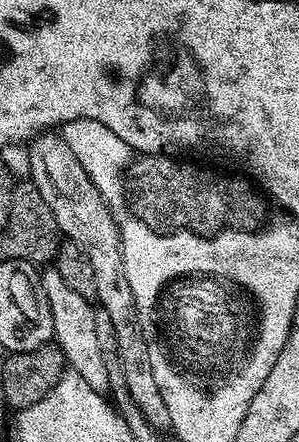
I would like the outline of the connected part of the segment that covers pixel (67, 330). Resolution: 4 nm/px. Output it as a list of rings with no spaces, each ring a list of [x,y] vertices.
[[[46,267],[41,270],[40,284],[42,286],[42,296],[46,298],[46,305],[50,309],[50,318],[52,319],[52,327],[54,328],[53,340],[56,342],[62,354],[66,356],[66,364],[73,372],[80,375],[80,379],[84,379],[84,383],[88,383],[88,387],[92,387],[92,391],[103,395],[110,393],[110,379],[108,367],[104,367],[104,359],[100,351],[100,339],[96,339],[96,319],[94,318],[95,306],[84,299],[84,295],[79,295],[77,291],[72,291],[72,287],[68,287],[68,283],[64,283],[60,271],[56,267]]]

